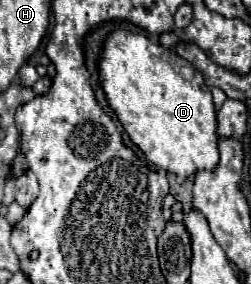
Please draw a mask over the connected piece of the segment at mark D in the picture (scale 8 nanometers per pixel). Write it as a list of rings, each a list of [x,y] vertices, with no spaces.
[[[117,29],[105,41],[103,59],[99,63],[99,69],[101,69],[103,91],[107,95],[109,105],[115,109],[131,141],[145,153],[145,157],[151,163],[183,179],[193,175],[195,171],[217,167],[219,135],[217,135],[217,117],[215,117],[211,89],[207,87],[203,75],[189,61],[179,57],[173,49],[165,49],[153,43],[143,33]]]

